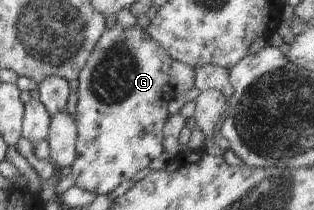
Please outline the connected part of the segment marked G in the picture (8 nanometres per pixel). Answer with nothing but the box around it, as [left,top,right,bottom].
[70,23,176,194]

